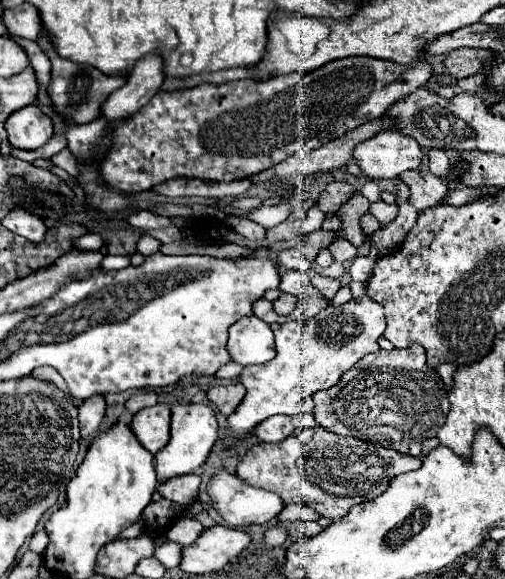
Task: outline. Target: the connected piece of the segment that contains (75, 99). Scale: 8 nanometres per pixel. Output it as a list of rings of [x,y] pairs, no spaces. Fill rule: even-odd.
[[[42,35],[38,37],[38,45],[42,45],[42,49],[48,53],[50,61],[52,61],[52,81],[48,85],[48,95],[52,99],[56,113],[60,113],[60,117],[64,117],[64,119],[72,119],[76,123],[94,121],[98,117],[100,105],[108,99],[110,93],[114,93],[126,81],[124,77],[106,77],[106,75],[98,73],[98,69],[74,65],[72,61],[66,61],[66,59],[54,55],[54,49],[50,49],[50,43]]]

